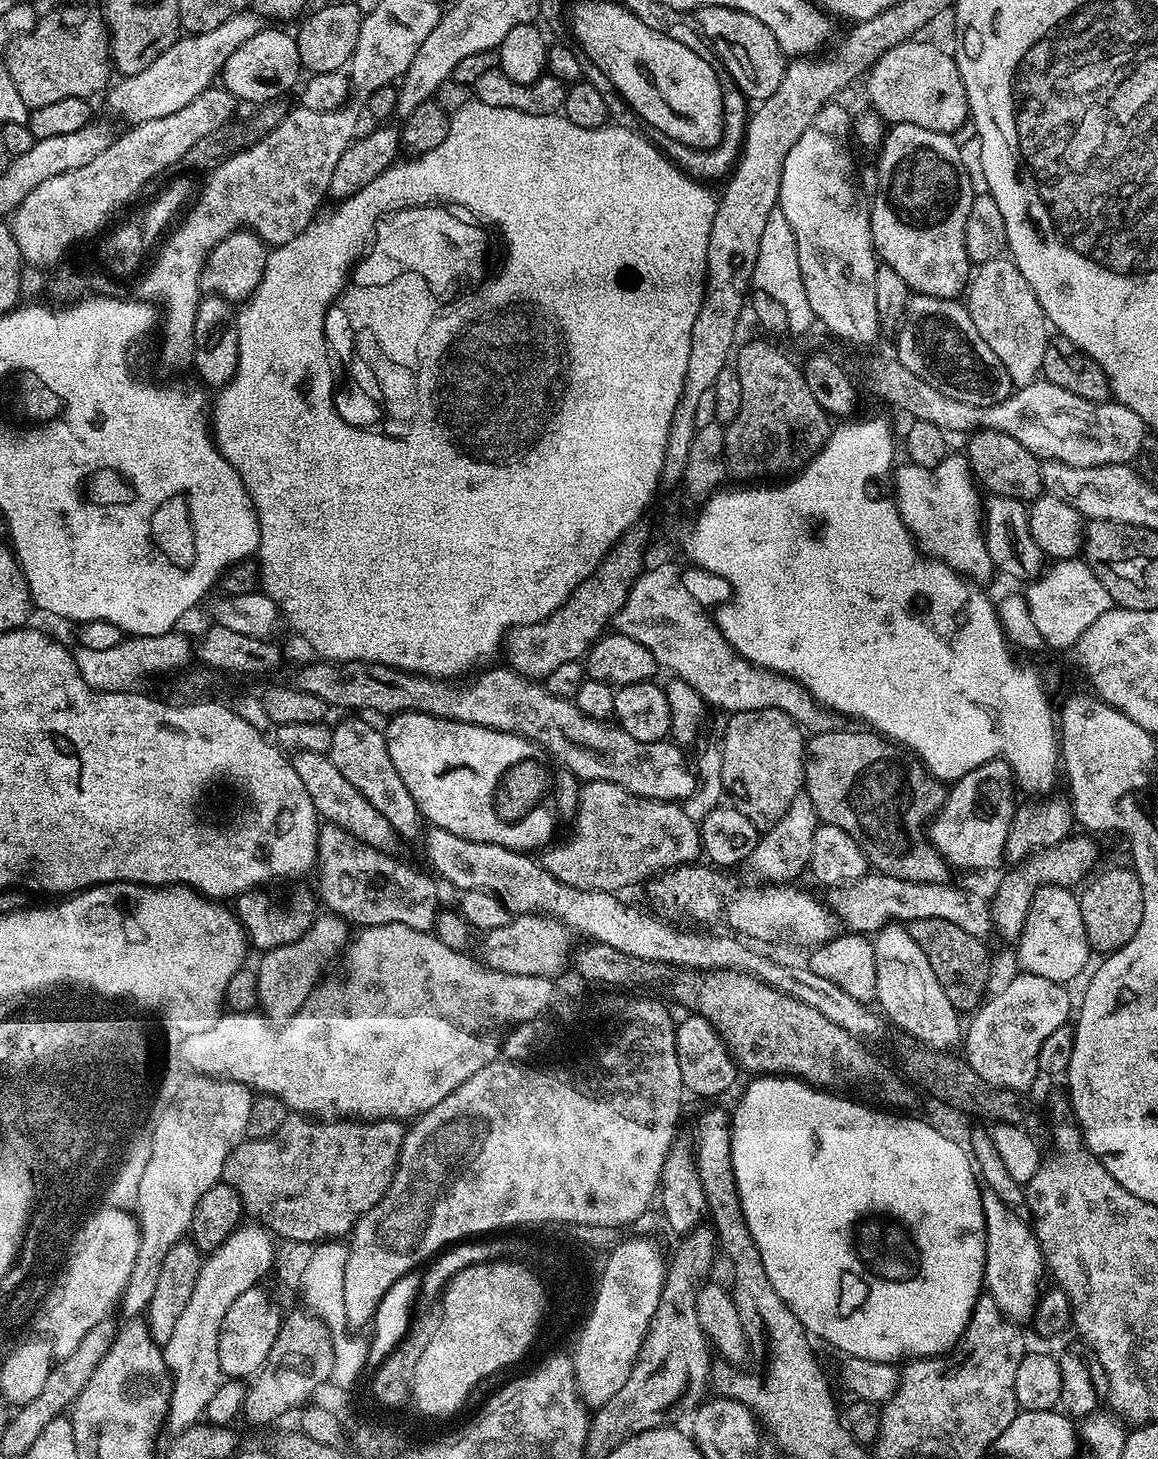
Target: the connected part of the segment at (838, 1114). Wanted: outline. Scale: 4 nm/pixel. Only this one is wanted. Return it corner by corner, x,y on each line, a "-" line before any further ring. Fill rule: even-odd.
760,1074
749,1080
752,1081
741,1094
740,1105
730,1112
730,1154
736,1197
740,1199
740,1209
754,1238
754,1246
758,1248
766,1278
770,1286
774,1286
778,1298
782,1298
800,1319
805,1332
833,1344
838,1351
844,1352
845,1357
896,1364
905,1358
942,1356
953,1351
968,1328
968,1319
984,1288
986,1242
980,1197
982,1188
969,1153
964,1148
963,1152
946,1133
931,1128
924,1120
911,1120
908,1114
893,1114
888,1110
875,1112
859,1099
817,1088
794,1076

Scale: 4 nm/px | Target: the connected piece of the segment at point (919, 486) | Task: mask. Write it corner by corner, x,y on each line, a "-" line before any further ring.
948,454
940,465
934,466
932,469
926,469
911,462
904,462
904,465
899,468
900,465
894,472
894,477
896,476
896,493
894,493
896,508
917,545
933,560
941,560
944,564
952,567
955,572
967,576
970,580
984,582
988,575
993,575
990,550
986,550
984,541
981,489
973,477
972,469
968,467
967,459
963,455

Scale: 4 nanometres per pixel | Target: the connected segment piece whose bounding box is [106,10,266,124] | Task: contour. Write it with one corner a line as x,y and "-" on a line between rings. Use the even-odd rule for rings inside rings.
245,10
234,14
234,18
226,18
218,30
206,30
195,34
184,34
177,38
142,74
134,74
117,79
107,89
108,104
132,124
141,124
154,118
166,118
166,114
174,114
174,110
182,110
198,94
213,87
212,80
221,75
226,58
243,46
254,34
261,32
266,26
265,17
255,10

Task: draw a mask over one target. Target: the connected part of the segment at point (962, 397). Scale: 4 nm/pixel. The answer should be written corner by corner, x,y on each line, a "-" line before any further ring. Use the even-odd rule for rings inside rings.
909,295
904,308
904,320
894,333
895,359
910,374
918,374
922,382
930,382
934,390
942,390
958,402
970,402
974,406
990,406
1002,402
1014,391
1006,366
998,362
998,354
982,342
967,307
959,299
943,300
933,296

